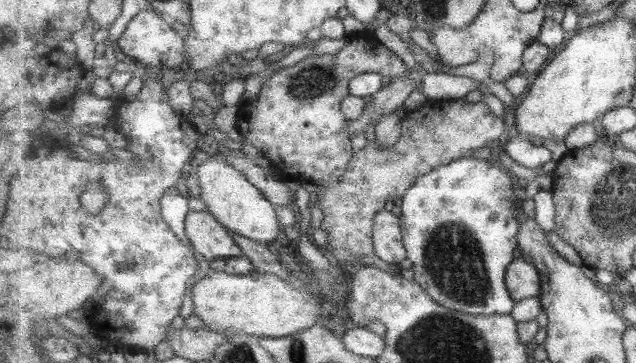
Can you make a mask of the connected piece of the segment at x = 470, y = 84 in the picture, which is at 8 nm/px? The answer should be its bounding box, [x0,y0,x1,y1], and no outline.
[422,71,485,100]

